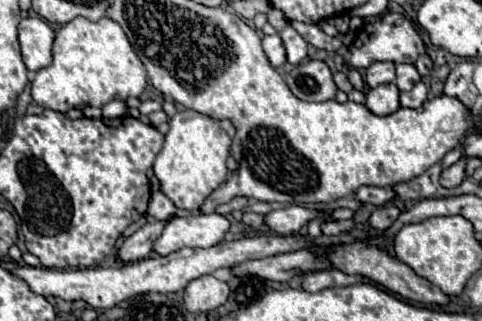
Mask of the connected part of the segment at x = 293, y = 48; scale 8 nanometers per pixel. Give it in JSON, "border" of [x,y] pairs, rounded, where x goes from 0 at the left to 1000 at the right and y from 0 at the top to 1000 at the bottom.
{"border":[[[593,81],[593,87],[581,93],[577,106],[581,106],[585,131],[589,131],[598,193],[602,193],[602,199],[622,199],[622,193],[635,181],[635,150],[639,150],[639,137],[631,131],[631,118],[627,118],[606,81]]]}

